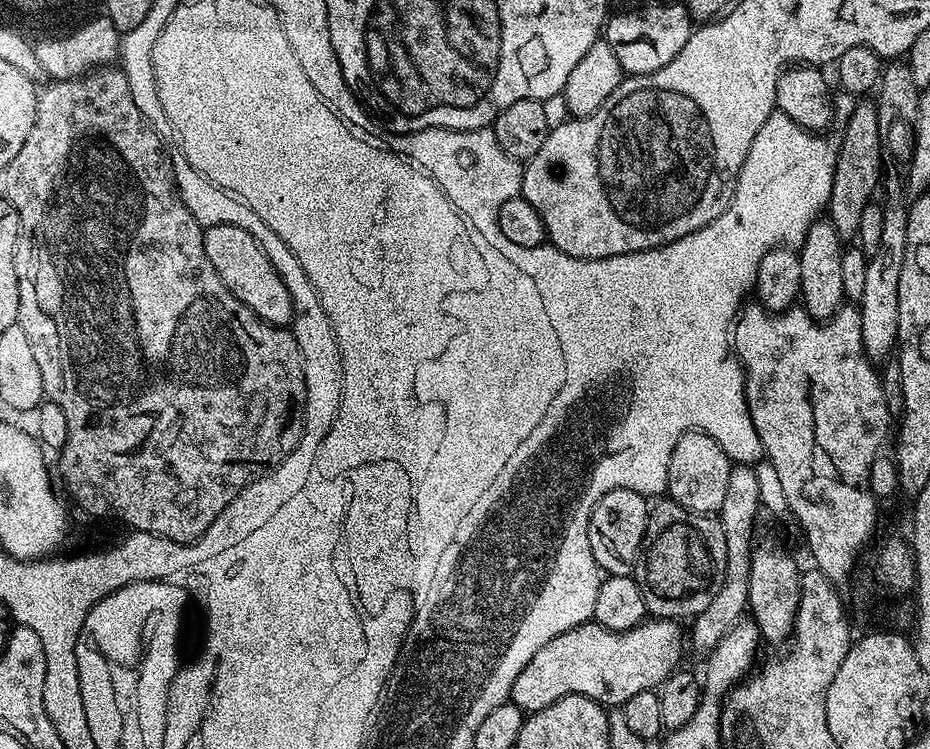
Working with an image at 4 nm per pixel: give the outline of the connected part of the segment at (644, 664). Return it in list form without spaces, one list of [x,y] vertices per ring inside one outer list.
[[[659,618],[645,619],[643,624],[636,624],[633,628],[628,628],[624,632],[615,632],[595,622],[574,626],[574,630],[566,630],[562,634],[558,634],[558,638],[550,638],[550,642],[546,642],[546,646],[542,646],[542,650],[538,650],[538,654],[534,654],[534,658],[530,658],[530,662],[526,662],[526,670],[522,670],[522,674],[518,674],[518,678],[514,678],[514,686],[512,687],[512,694],[510,697],[511,703],[517,704],[525,714],[531,714],[538,710],[542,710],[546,706],[558,702],[558,698],[562,698],[563,696],[585,696],[605,706],[613,706],[612,704],[623,706],[627,700],[634,698],[634,694],[642,694],[643,692],[659,689],[660,683],[681,667],[680,655],[683,654],[684,648],[686,652],[686,632],[685,629],[683,632],[680,628],[683,627],[675,620],[662,620]]]

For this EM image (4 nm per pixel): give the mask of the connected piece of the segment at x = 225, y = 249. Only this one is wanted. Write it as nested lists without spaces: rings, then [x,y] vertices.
[[[210,226],[204,229],[204,249],[206,258],[210,258],[210,266],[218,270],[218,278],[232,291],[234,298],[238,298],[258,318],[268,324],[288,326],[292,322],[292,299],[290,290],[278,278],[278,270],[270,266],[270,258],[258,246],[258,242],[249,232],[242,230],[242,226]]]

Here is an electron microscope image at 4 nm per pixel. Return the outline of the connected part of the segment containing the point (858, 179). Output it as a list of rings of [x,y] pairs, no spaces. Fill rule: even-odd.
[[[860,102],[856,109],[848,118],[848,126],[844,130],[844,137],[838,140],[838,151],[836,154],[836,169],[834,170],[834,182],[830,190],[830,198],[826,209],[827,219],[832,221],[834,230],[838,230],[841,241],[852,242],[858,237],[858,222],[862,222],[862,210],[866,210],[866,206],[873,203],[872,196],[878,192],[878,185],[882,180],[882,172],[880,176],[880,152],[882,153],[882,137],[880,127],[878,126],[878,114],[876,113],[876,105],[872,102]]]

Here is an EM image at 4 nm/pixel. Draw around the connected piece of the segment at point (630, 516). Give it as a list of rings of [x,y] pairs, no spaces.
[[[610,490],[594,506],[588,523],[590,550],[596,565],[610,576],[632,576],[644,546],[644,535],[650,511],[649,497],[634,490]]]

